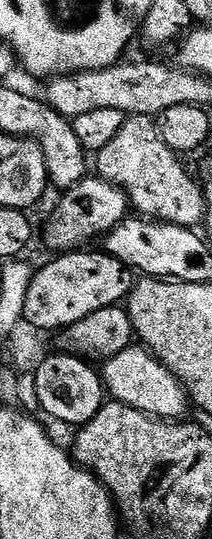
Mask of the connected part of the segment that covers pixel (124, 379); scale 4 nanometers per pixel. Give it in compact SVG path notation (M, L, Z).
M132 345L124 353L105 360L103 367L106 368L101 368L100 374L104 380L105 390L109 394L111 391L114 394L111 396L117 402L137 411L142 411L146 415L152 415L155 419L178 421L185 416L182 415L186 411L186 403L188 407L185 387L161 361L150 354L149 350L138 345Z

